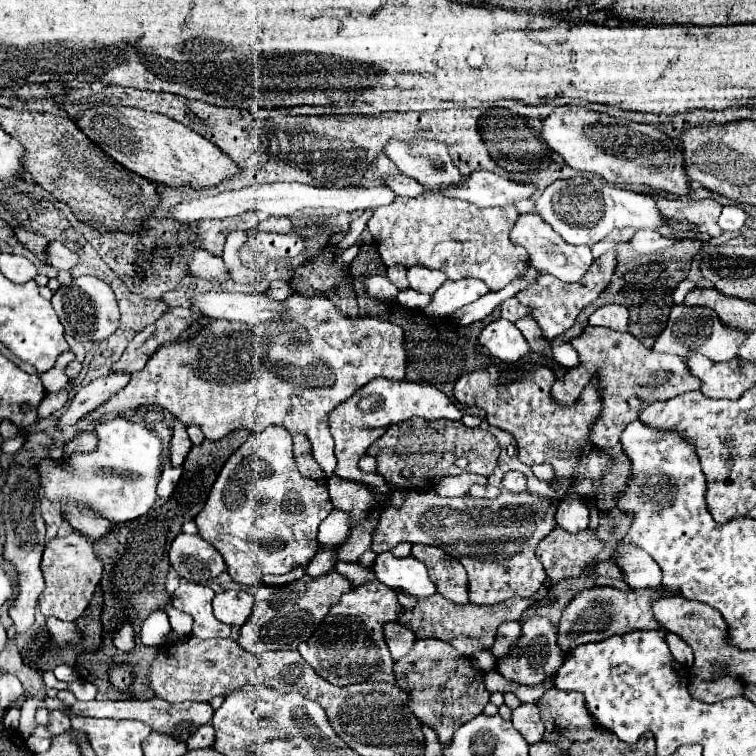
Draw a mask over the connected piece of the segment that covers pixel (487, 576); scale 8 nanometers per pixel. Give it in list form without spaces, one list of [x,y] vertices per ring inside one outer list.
[[[410,491],[402,503],[400,509],[394,509],[394,507],[386,507],[382,511],[382,517],[378,521],[378,531],[374,533],[372,537],[372,551],[376,553],[382,553],[382,551],[390,551],[394,545],[402,543],[402,541],[408,541],[408,543],[426,543],[426,545],[434,545],[442,551],[446,551],[448,555],[454,555],[462,565],[464,569],[468,571],[468,591],[470,591],[470,603],[474,605],[498,605],[510,597],[534,597],[536,591],[542,587],[544,579],[546,579],[546,571],[542,567],[542,563],[536,559],[536,545],[554,529],[556,521],[554,521],[554,513],[556,513],[556,503],[552,499],[546,499],[546,497],[540,497],[540,495],[534,495],[534,493],[502,493],[500,497],[496,499],[476,499],[476,497],[470,497],[470,495],[464,495],[464,497],[440,497],[436,495],[434,491],[428,491],[428,493],[418,493],[418,491]]]

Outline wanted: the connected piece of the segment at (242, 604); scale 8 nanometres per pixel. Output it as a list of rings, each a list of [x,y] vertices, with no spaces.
[[[222,591],[214,595],[214,615],[226,625],[242,625],[252,611],[254,597],[250,593]]]

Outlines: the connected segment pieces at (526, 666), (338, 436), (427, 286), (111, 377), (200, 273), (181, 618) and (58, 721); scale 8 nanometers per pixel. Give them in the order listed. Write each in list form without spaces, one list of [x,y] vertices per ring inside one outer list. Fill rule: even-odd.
[[[536,615],[530,619],[522,621],[522,637],[518,641],[518,651],[514,651],[510,657],[500,659],[496,663],[496,669],[510,681],[522,683],[522,685],[540,685],[546,683],[548,679],[554,679],[562,659],[564,659],[564,651],[560,651],[560,647],[556,645],[556,627],[550,623],[548,617]]]
[[[384,377],[372,379],[366,383],[366,387],[358,389],[350,399],[340,403],[332,413],[330,413],[330,431],[336,441],[336,475],[342,479],[352,479],[352,481],[362,481],[370,487],[374,487],[378,493],[382,493],[382,501],[388,503],[394,487],[388,485],[382,475],[372,475],[364,473],[358,469],[358,459],[366,453],[366,449],[390,427],[396,423],[402,423],[412,417],[422,417],[422,419],[450,419],[450,421],[460,421],[462,413],[460,409],[436,387],[430,385],[420,385],[414,381],[388,381]]]
[[[410,267],[408,281],[410,287],[418,293],[434,293],[446,281],[446,275],[442,271],[432,271],[426,267]]]
[[[110,371],[104,377],[98,377],[94,381],[90,381],[88,385],[84,385],[72,399],[68,411],[58,419],[58,427],[72,427],[80,417],[84,417],[86,413],[94,411],[98,405],[102,405],[104,401],[110,399],[110,395],[118,393],[122,387],[128,385],[130,381],[130,373],[122,373],[122,371]]]
[[[190,249],[188,273],[192,277],[208,279],[208,281],[226,281],[228,279],[228,271],[224,267],[224,261],[220,257],[210,255],[204,249]]]
[[[172,601],[164,603],[160,609],[168,615],[174,633],[178,633],[178,635],[188,635],[188,633],[192,631],[192,619],[190,619],[190,615],[186,615],[184,611],[180,613],[180,611],[172,605]]]
[[[52,711],[52,715],[50,715],[50,725],[48,725],[48,731],[50,731],[52,735],[60,735],[62,733],[68,733],[68,731],[72,731],[70,719],[68,719],[64,713]]]

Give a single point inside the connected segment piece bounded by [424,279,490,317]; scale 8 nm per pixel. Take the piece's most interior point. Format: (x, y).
(453, 295)

